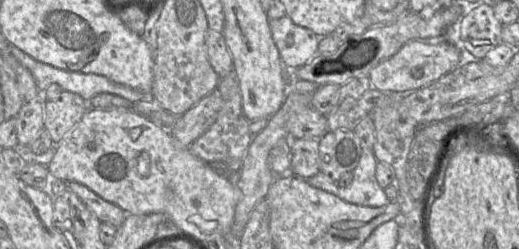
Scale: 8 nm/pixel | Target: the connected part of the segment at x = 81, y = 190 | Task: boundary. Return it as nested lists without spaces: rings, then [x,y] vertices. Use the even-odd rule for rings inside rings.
[[[67,182],[68,189],[74,192],[79,199],[96,215],[100,222],[107,222],[118,228],[127,214],[114,203],[108,202],[85,185],[78,182]]]

